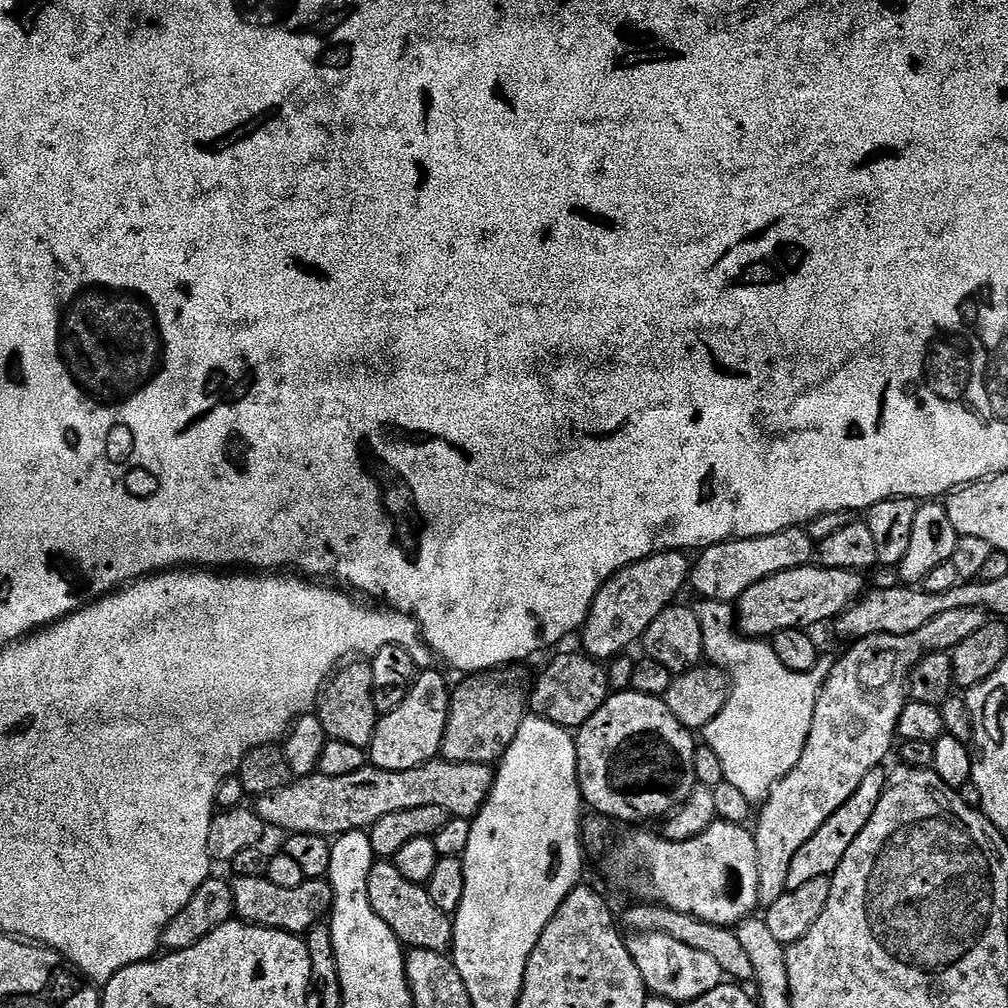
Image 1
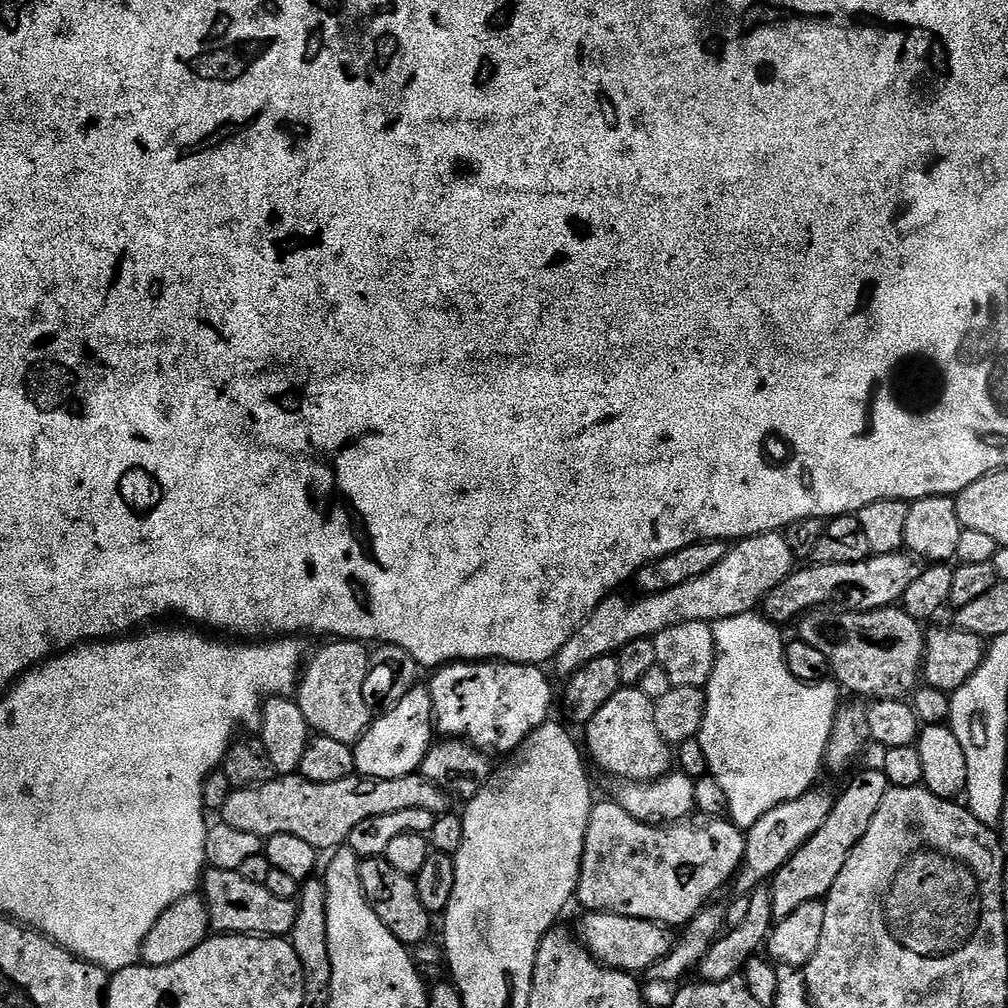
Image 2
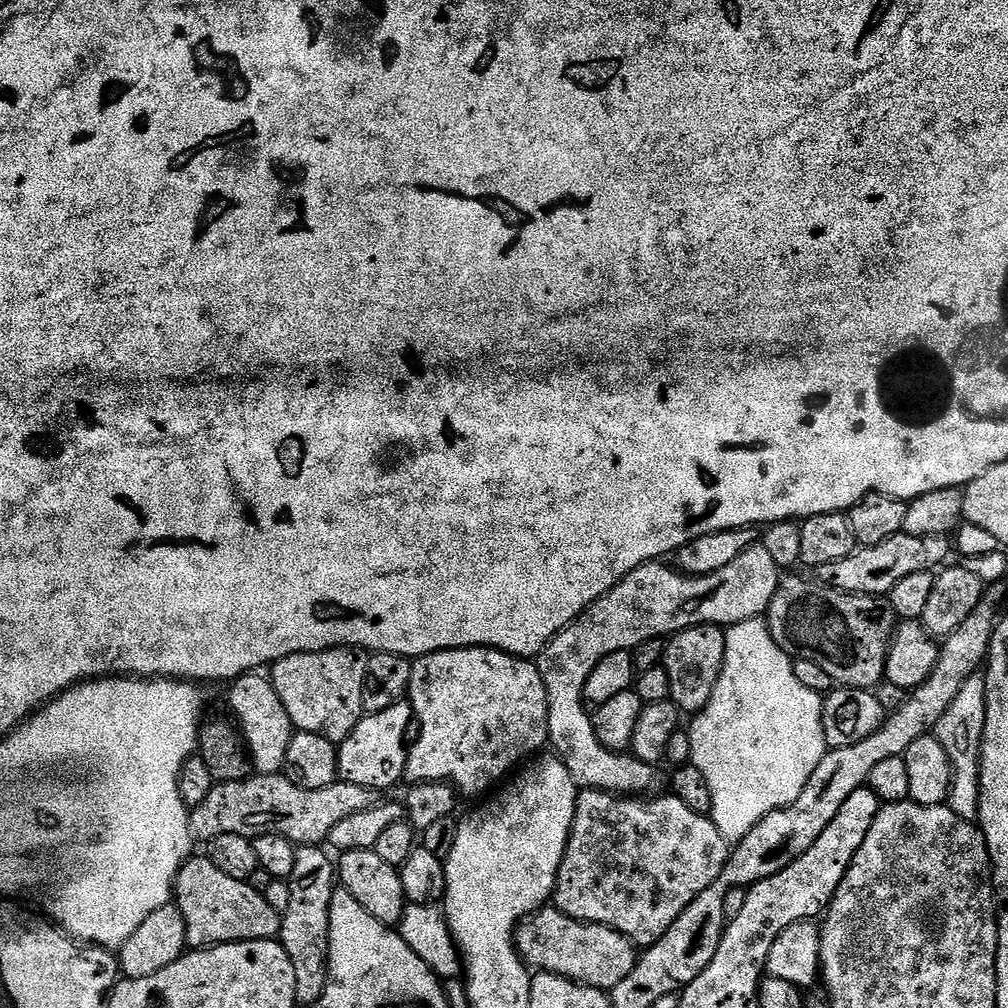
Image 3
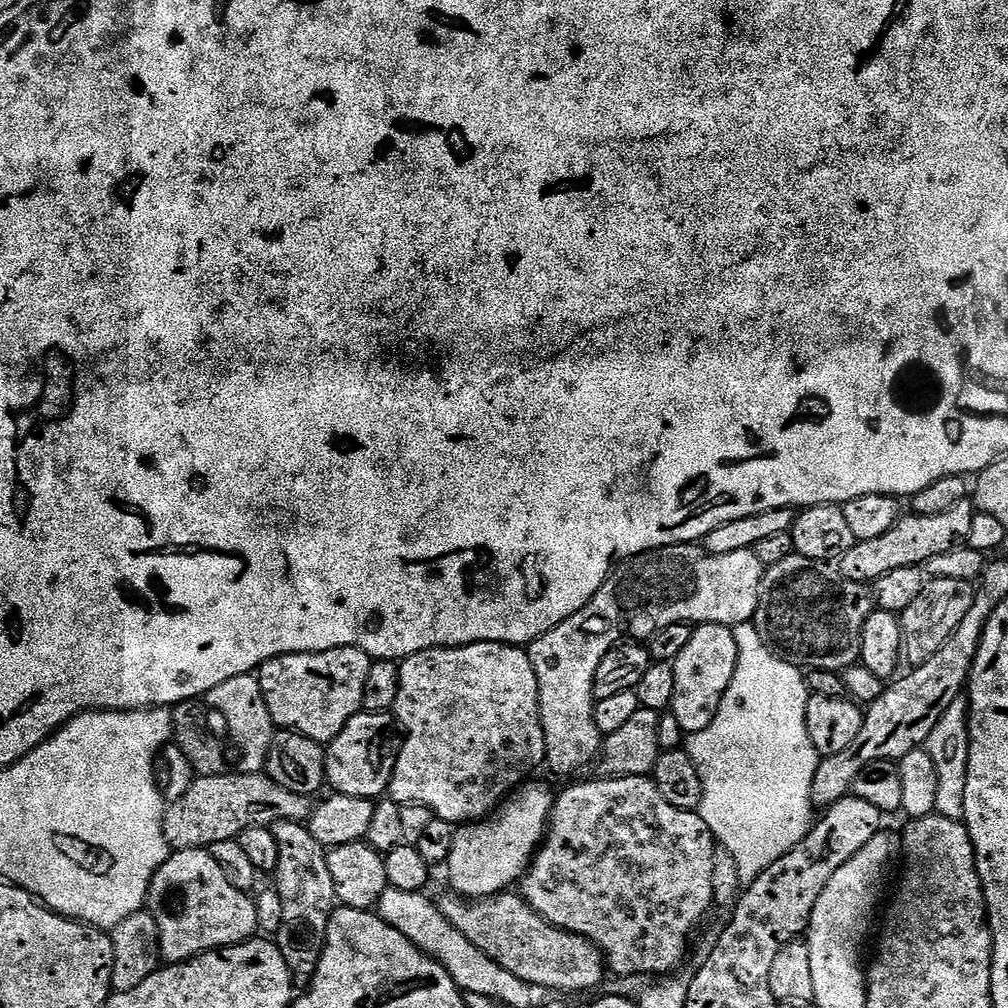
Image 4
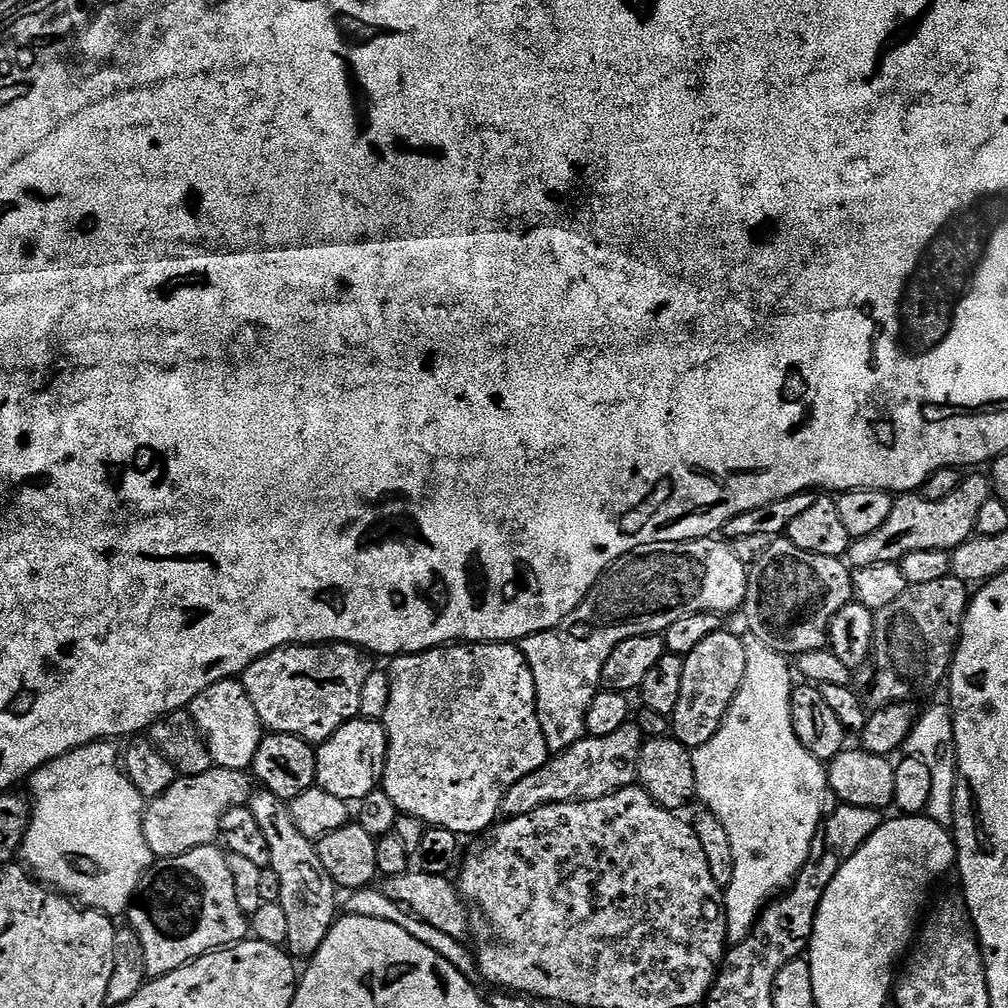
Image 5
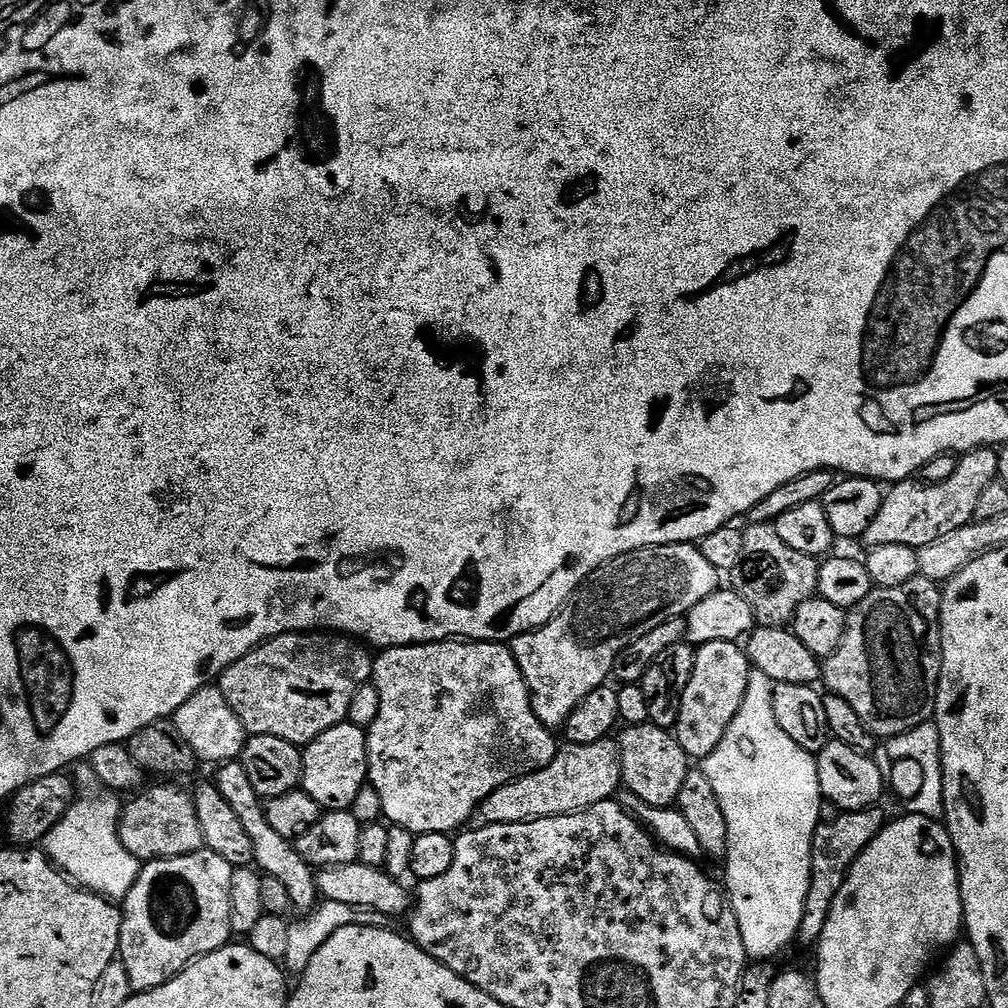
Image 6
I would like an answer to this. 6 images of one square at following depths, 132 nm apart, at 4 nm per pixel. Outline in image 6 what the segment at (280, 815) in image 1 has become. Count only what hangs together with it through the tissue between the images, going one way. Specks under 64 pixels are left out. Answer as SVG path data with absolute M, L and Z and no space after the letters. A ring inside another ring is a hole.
M172 782L157 784L160 784L157 788L145 787L129 799L133 799L129 804L127 801L123 805L120 814L122 846L126 846L126 850L130 850L130 854L134 854L134 858L141 862L173 860L201 851L205 847L204 835L198 822L198 810L193 793L175 788L172 785L175 783Z

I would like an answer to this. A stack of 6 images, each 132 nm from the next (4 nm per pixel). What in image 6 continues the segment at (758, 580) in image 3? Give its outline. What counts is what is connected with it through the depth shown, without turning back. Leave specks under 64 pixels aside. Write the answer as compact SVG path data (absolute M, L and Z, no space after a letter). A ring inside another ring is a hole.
M695 543L655 544L649 548L639 548L594 570L564 603L559 614L546 622L546 626L534 632L524 632L510 642L512 653L518 662L518 670L522 670L522 678L532 696L534 714L548 729L563 729L578 702L582 702L586 694L609 683L618 654L622 654L622 650L626 650L630 642L638 642L642 634L658 630L658 626L670 622L670 618L687 616L694 606L698 606L698 602L702 602L702 598L706 598L706 594L714 594L721 584L722 573L710 566L709 560L701 554Z

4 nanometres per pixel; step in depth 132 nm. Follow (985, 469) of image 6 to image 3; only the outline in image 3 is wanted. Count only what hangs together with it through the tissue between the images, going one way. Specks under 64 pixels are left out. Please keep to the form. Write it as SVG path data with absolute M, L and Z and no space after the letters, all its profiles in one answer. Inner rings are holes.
M902 531L894 534L894 538L886 542L878 542L878 546L857 547L855 552L842 558L834 565L834 584L843 592L857 592L884 598L894 590L894 586L898 586L898 582L902 582L902 578L908 577L909 574L922 574L939 569L945 563L943 560L948 555L953 555L953 552L953 541L947 535L915 536Z

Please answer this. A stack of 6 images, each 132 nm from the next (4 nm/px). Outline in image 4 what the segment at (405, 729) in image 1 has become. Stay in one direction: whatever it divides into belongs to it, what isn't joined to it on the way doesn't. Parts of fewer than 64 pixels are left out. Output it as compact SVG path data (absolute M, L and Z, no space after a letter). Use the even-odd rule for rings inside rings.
M391 711L359 712L327 745L324 753L326 784L333 793L375 801L387 793L396 759L400 757L401 741L396 740L398 721Z

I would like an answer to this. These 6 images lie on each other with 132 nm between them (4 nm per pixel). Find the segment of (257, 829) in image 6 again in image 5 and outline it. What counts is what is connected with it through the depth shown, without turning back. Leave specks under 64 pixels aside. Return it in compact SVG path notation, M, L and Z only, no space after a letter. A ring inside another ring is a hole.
M260 790L253 795L250 807L254 818L258 818L258 827L262 829L266 843L270 845L271 868L280 879L279 904L284 907L286 918L290 918L292 923L286 951L297 961L307 962L318 950L318 946L322 946L328 929L334 923L334 917L337 915L338 889L330 878L330 874L326 874L322 866L322 858L318 858L316 853L315 843L306 839L298 831L298 826L294 826L294 818L285 800ZM315 920L320 920L321 928L304 928L304 924L312 924Z

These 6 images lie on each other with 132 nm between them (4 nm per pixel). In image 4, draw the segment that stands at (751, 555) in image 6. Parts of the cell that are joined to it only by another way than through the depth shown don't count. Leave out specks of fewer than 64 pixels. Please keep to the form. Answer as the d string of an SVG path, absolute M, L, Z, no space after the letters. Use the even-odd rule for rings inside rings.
M795 554L782 558L782 562L765 567L762 586L758 594L758 610L754 623L758 634L785 660L804 670L843 673L845 668L854 667L860 658L862 626L874 610L874 592L867 584L847 580L831 563L811 560Z

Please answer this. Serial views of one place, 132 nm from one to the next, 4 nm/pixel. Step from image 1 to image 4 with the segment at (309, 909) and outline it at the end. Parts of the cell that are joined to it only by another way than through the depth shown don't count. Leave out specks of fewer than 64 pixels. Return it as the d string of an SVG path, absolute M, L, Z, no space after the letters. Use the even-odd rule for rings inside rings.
M181 848L173 851L168 860L154 874L146 901L152 917L158 922L160 931L160 954L168 964L182 964L201 956L203 952L214 952L218 948L229 948L253 939L258 932L258 910L256 901L249 893L238 890L222 874L218 862L206 848Z

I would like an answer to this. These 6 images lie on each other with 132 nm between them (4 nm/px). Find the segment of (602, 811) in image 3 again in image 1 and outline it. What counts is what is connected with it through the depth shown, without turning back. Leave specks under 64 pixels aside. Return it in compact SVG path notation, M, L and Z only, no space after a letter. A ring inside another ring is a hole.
M717 822L702 830L702 834L682 842L666 840L663 835L656 833L655 836L652 832L632 832L617 844L615 841L603 857L604 876L612 888L621 888L624 892L633 888L640 895L637 897L651 898L657 904L690 914L702 922L732 928L753 915L758 908L758 846L755 835L749 829L747 832L742 824Z

